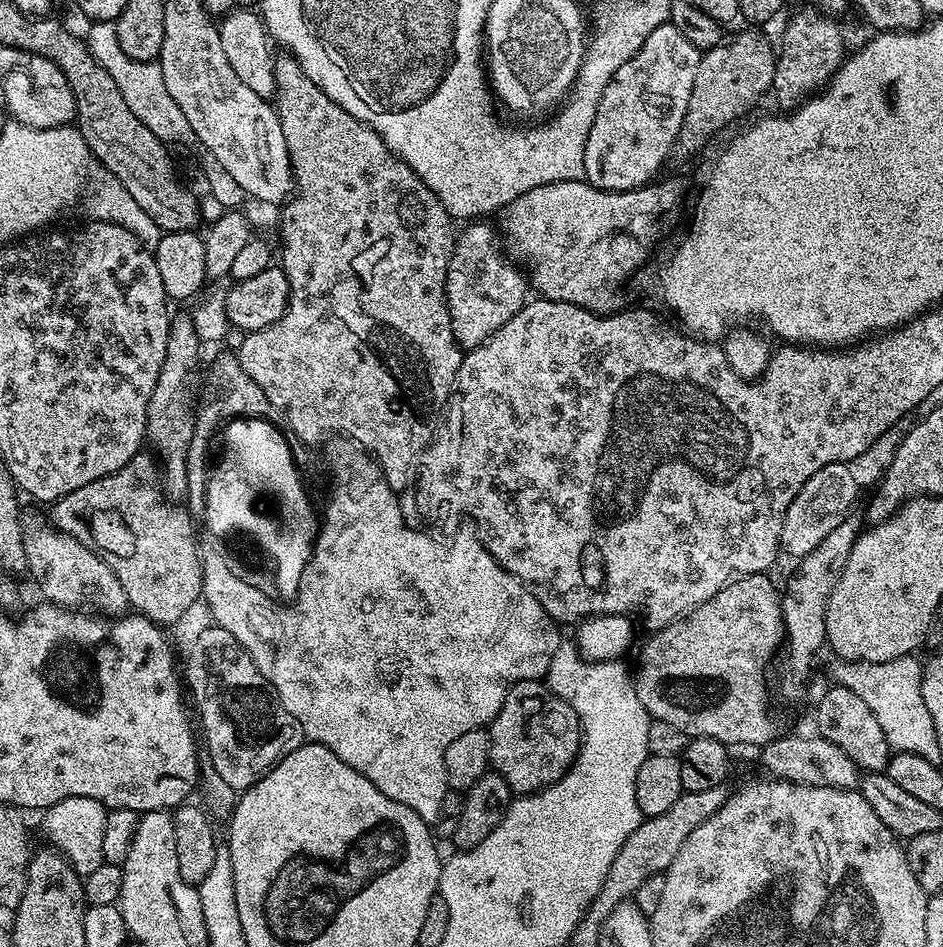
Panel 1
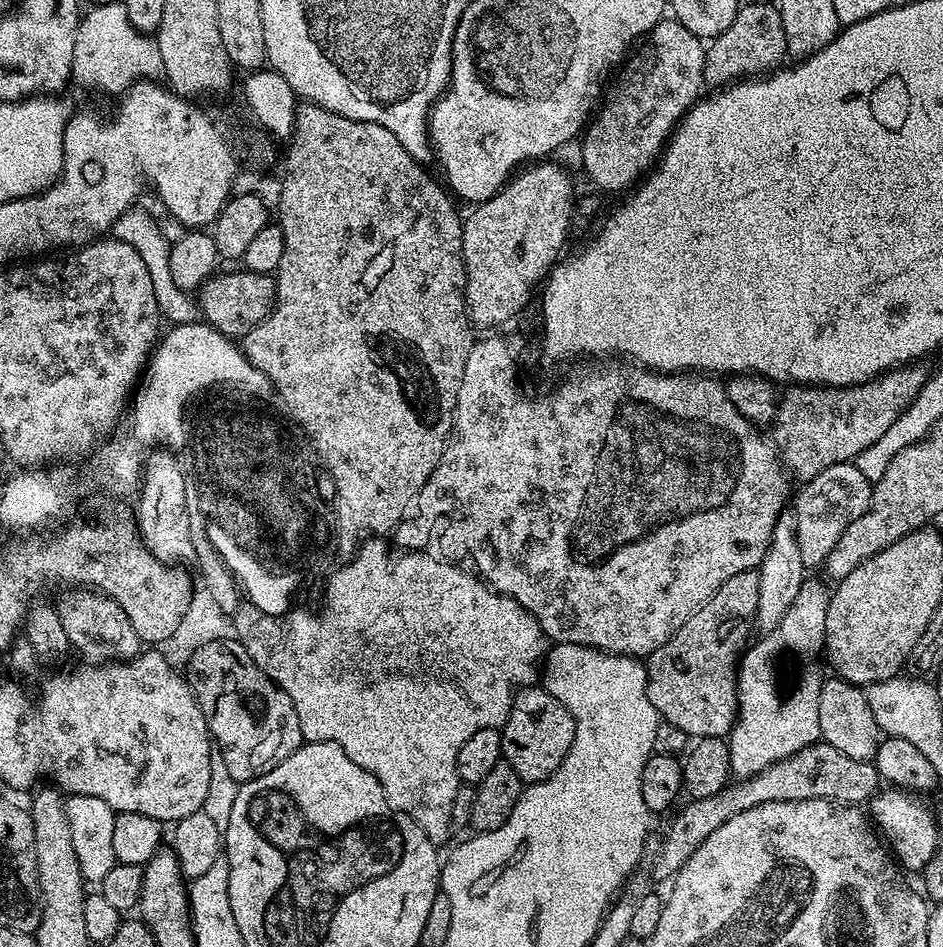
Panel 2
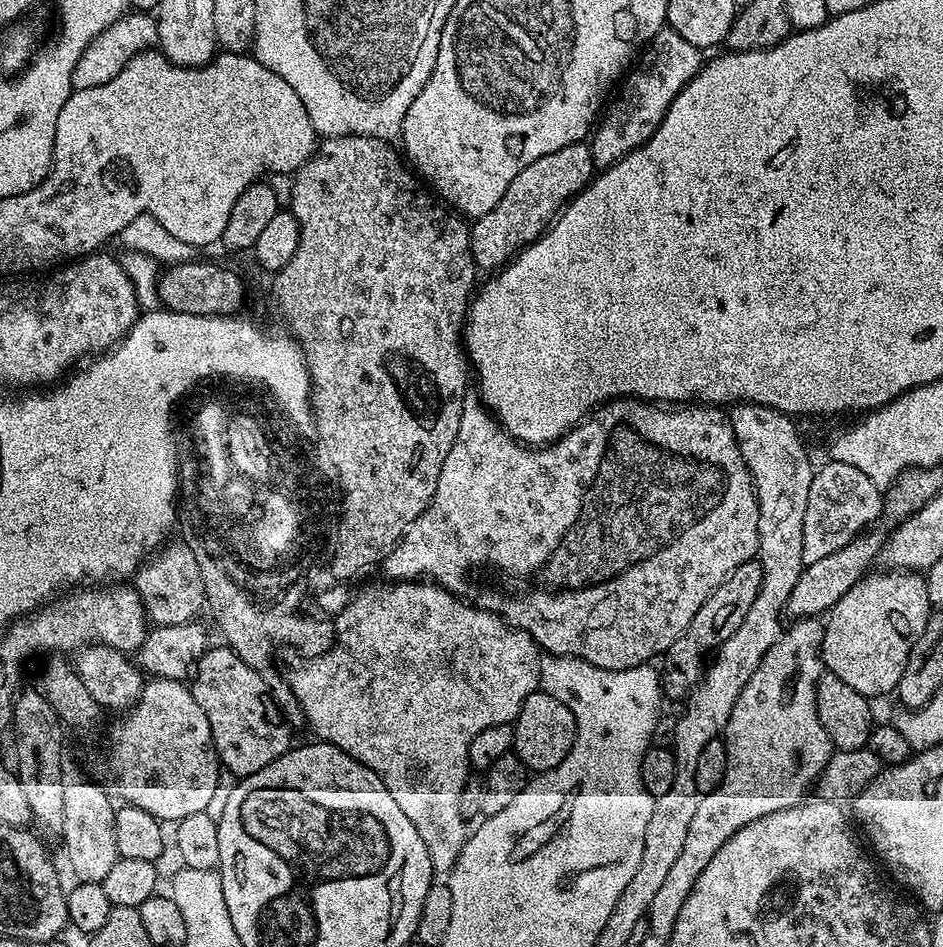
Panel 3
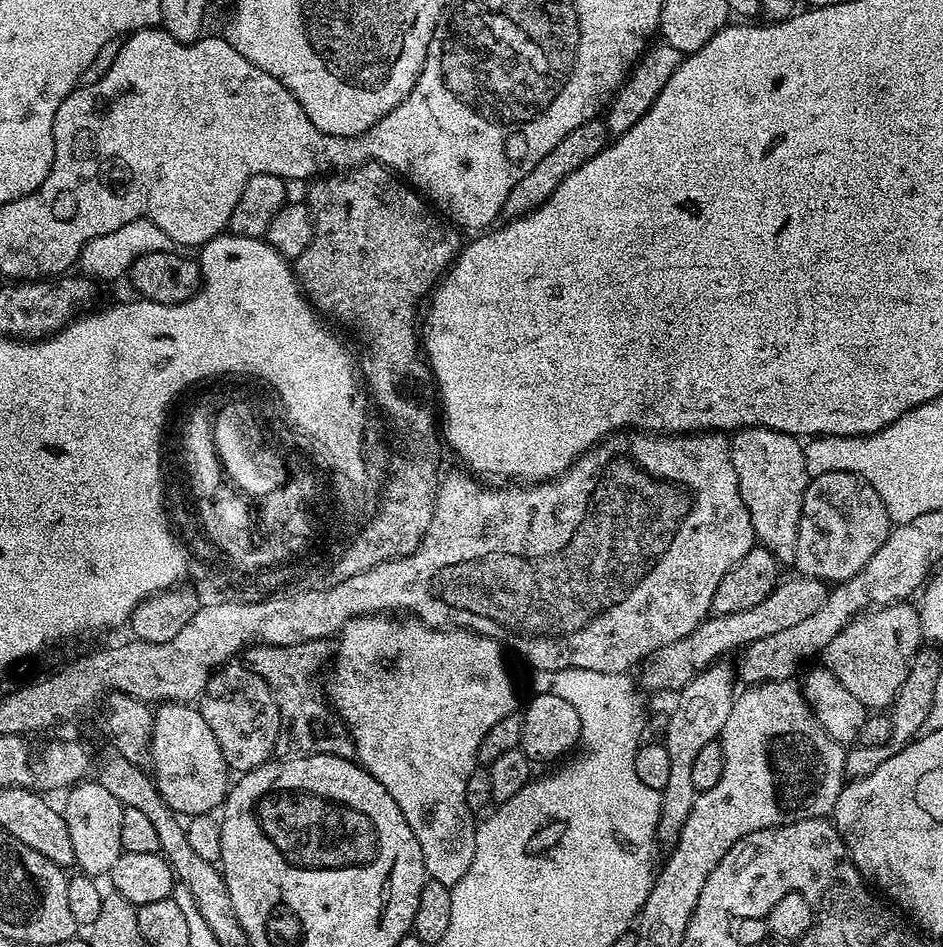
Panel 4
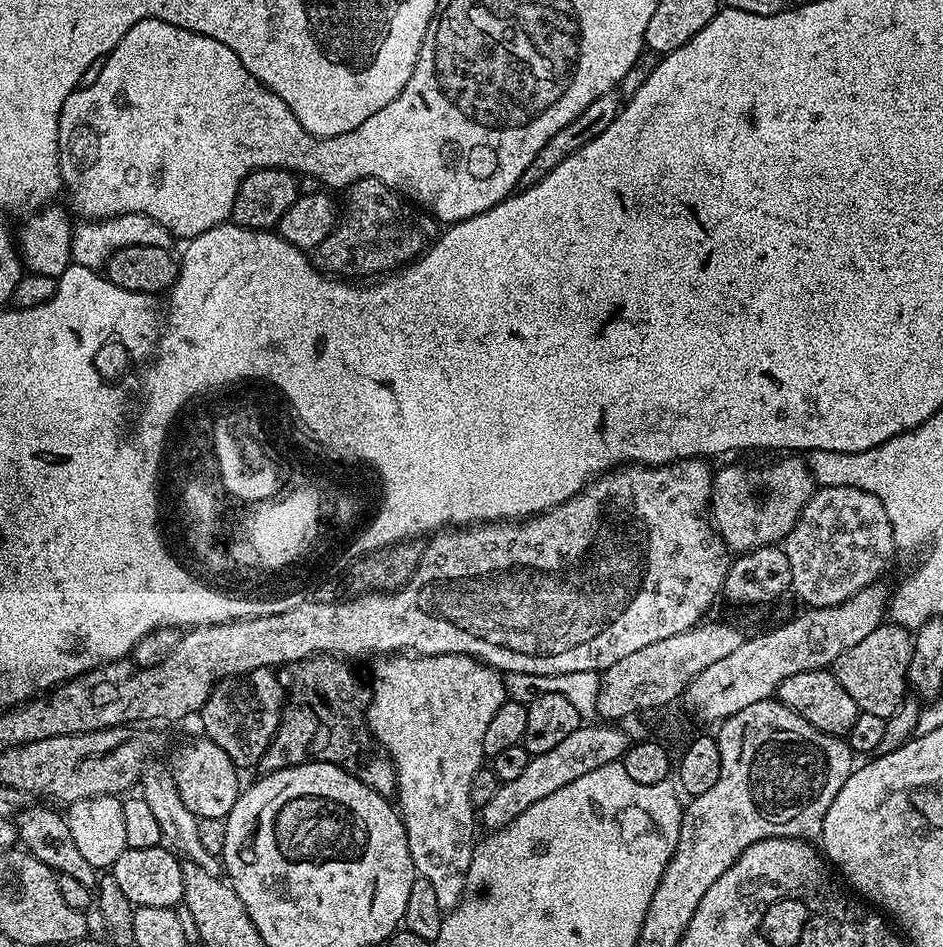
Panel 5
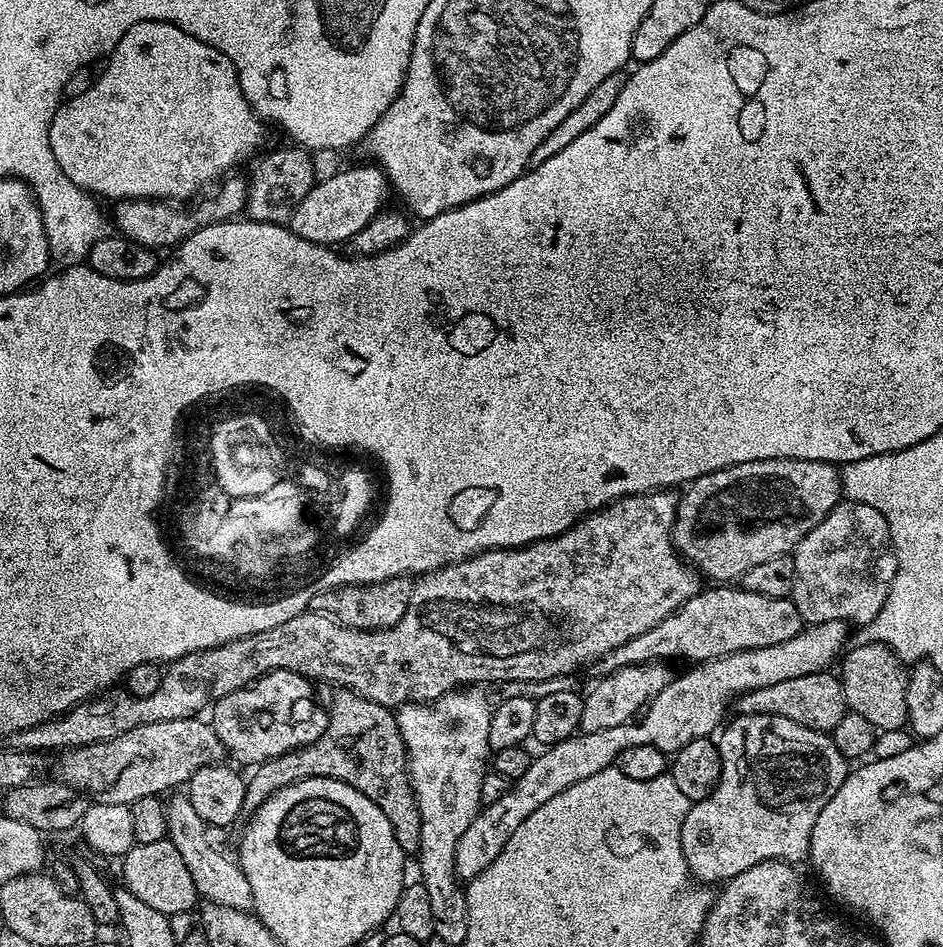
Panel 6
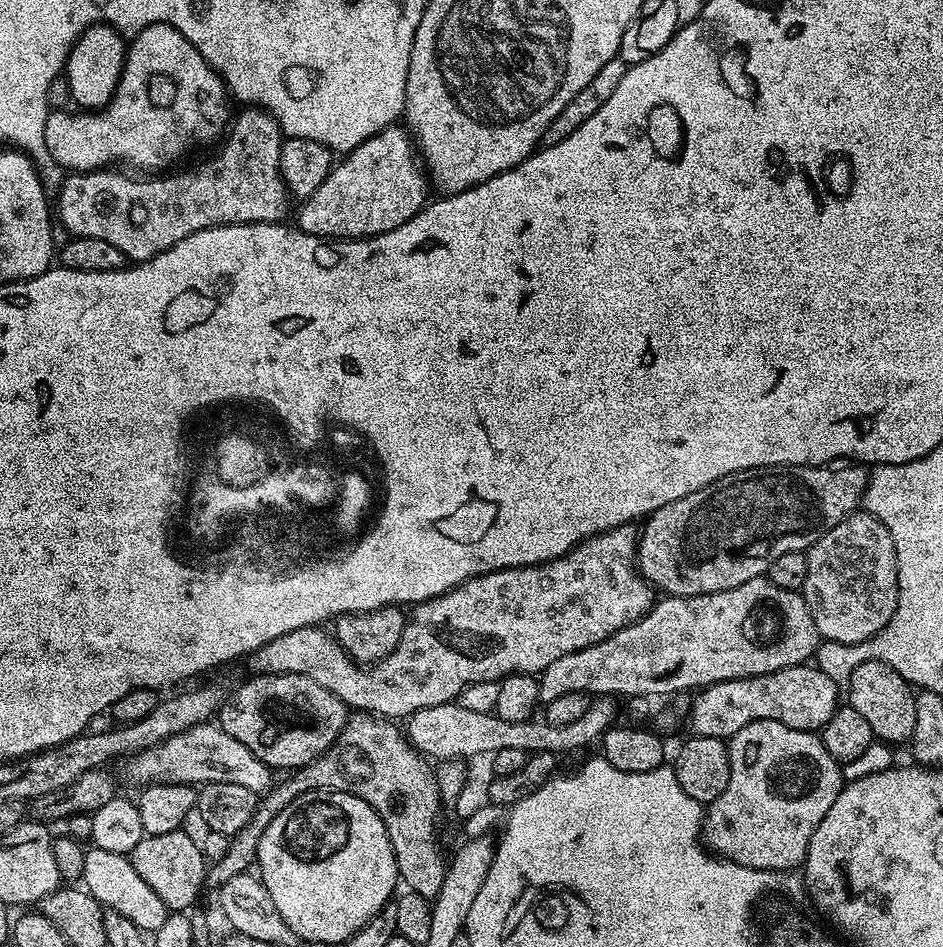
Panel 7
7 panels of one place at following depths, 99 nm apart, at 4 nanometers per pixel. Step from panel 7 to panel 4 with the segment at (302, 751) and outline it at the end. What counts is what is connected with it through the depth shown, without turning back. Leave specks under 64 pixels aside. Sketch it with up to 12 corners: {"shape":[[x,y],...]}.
{"shape":[[247,663],[215,669],[199,697],[233,773],[275,753],[278,706]]}

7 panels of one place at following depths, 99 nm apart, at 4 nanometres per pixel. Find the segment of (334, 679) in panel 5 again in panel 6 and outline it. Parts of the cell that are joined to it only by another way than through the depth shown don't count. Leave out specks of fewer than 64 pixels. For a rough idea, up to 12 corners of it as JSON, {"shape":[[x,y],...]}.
{"shape":[[348,688],[318,742],[255,765],[241,817],[306,778],[380,807],[405,854],[422,818],[395,711]]}

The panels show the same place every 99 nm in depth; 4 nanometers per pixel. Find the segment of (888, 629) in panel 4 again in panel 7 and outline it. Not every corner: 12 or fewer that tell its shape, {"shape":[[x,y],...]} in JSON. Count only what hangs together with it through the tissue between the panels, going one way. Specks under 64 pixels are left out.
{"shape":[[867,660],[846,678],[846,700],[877,741],[914,730],[913,685]]}

